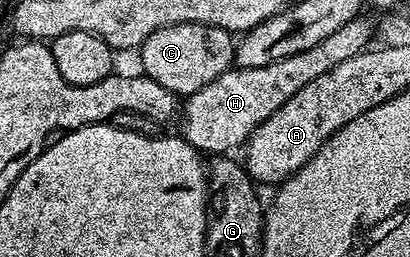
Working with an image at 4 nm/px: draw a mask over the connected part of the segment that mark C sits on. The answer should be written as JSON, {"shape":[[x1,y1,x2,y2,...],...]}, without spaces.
{"shape":[[179,23,156,29,139,46,140,53,144,76,155,79,155,83,167,87,167,91,176,93,178,98,186,99,234,64,235,37,226,29,214,25]]}

